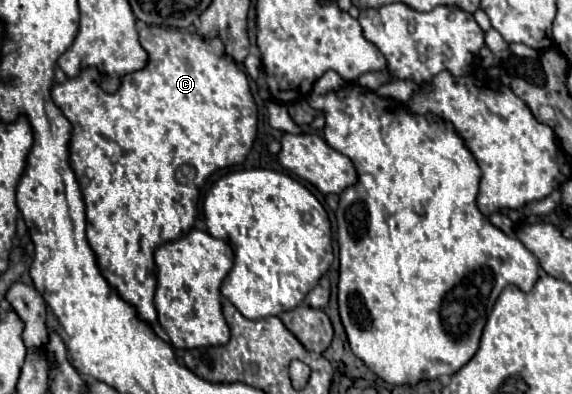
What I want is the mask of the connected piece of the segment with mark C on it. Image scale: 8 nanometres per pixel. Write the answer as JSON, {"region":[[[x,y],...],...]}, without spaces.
{"region":[[[143,26],[139,30],[139,42],[147,52],[147,64],[145,68],[125,74],[121,78],[121,84],[117,88],[117,92],[109,94],[101,88],[101,78],[103,74],[95,68],[83,68],[79,72],[79,76],[75,78],[67,78],[61,84],[55,84],[51,90],[53,102],[61,108],[61,112],[65,114],[65,118],[73,124],[73,136],[71,136],[71,166],[73,172],[77,176],[77,182],[81,186],[85,204],[87,204],[87,238],[89,244],[93,248],[93,252],[97,254],[97,262],[99,268],[103,272],[103,276],[107,278],[107,282],[111,286],[117,288],[117,292],[137,308],[137,314],[141,320],[145,320],[147,324],[153,324],[157,320],[157,312],[155,312],[155,304],[153,304],[153,296],[155,296],[155,286],[157,286],[157,274],[155,274],[155,260],[153,260],[153,252],[159,244],[183,238],[197,216],[197,198],[199,198],[199,188],[203,186],[205,178],[211,176],[215,170],[227,168],[227,166],[235,166],[241,164],[247,156],[247,152],[253,146],[255,134],[257,134],[257,106],[255,100],[251,96],[251,88],[249,88],[249,78],[247,74],[239,68],[239,64],[233,60],[233,56],[229,56],[225,52],[225,44],[219,36],[215,38],[205,38],[199,32],[189,32],[189,30],[169,30],[169,28],[161,28],[161,26]]]}

